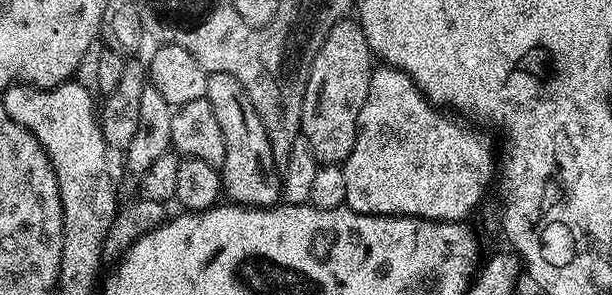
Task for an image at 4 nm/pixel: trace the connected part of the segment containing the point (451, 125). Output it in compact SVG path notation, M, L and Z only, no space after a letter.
M378 66L369 76L367 101L363 101L363 105L359 109L359 117L357 118L355 145L343 164L343 181L345 182L344 206L349 207L360 215L410 215L416 219L434 219L440 223L456 223L468 220L470 218L468 215L476 209L477 202L484 197L485 190L489 187L489 182L492 179L494 182L495 179L495 151L493 155L493 147L489 144L488 137L483 132L476 131L476 129L481 130L474 126L472 122L466 121L461 117L454 117L448 110L430 103L407 73L403 73L397 67Z

